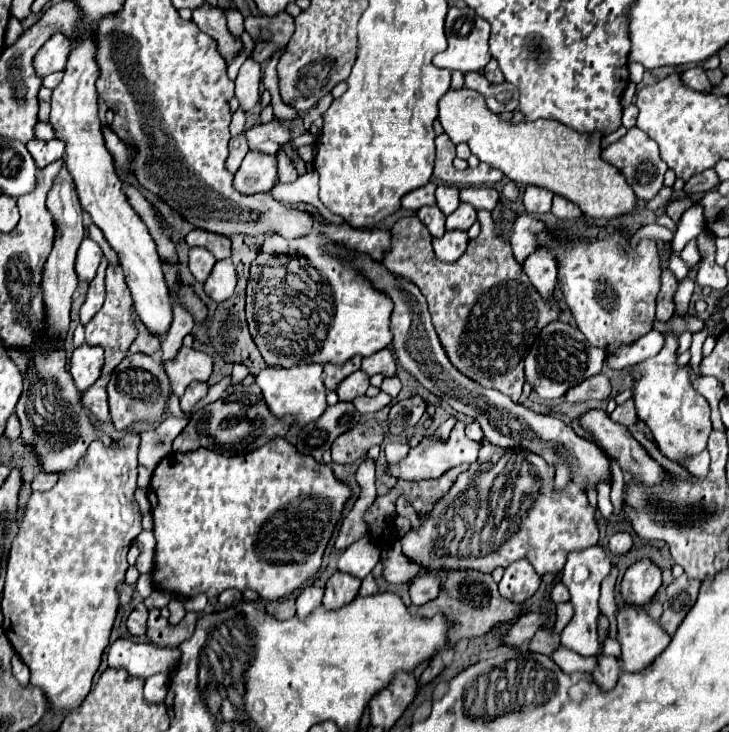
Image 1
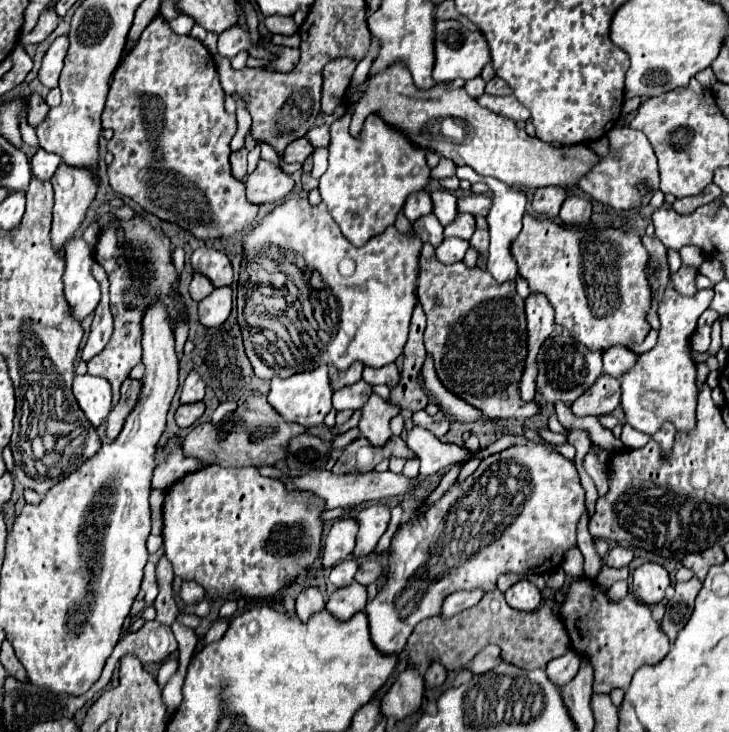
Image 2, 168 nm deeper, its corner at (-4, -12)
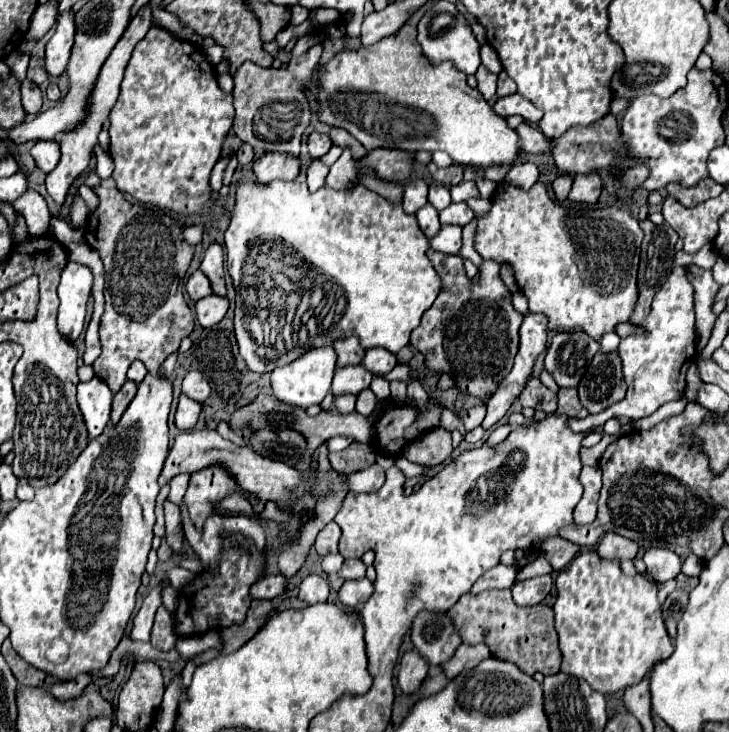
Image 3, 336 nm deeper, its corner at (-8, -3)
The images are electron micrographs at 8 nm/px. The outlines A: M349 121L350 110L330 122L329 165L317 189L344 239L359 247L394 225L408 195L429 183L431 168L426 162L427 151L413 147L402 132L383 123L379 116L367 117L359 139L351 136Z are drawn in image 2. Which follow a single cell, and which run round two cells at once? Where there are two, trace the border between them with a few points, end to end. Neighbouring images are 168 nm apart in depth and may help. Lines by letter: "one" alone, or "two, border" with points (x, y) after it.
A: one

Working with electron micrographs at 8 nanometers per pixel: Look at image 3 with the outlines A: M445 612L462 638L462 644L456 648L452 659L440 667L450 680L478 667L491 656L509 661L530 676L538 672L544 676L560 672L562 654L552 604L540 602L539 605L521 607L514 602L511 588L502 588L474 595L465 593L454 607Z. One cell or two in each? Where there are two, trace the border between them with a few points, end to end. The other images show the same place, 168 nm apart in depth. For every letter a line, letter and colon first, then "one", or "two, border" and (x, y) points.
A: two, border (462, 644), (483, 642), (492, 655)

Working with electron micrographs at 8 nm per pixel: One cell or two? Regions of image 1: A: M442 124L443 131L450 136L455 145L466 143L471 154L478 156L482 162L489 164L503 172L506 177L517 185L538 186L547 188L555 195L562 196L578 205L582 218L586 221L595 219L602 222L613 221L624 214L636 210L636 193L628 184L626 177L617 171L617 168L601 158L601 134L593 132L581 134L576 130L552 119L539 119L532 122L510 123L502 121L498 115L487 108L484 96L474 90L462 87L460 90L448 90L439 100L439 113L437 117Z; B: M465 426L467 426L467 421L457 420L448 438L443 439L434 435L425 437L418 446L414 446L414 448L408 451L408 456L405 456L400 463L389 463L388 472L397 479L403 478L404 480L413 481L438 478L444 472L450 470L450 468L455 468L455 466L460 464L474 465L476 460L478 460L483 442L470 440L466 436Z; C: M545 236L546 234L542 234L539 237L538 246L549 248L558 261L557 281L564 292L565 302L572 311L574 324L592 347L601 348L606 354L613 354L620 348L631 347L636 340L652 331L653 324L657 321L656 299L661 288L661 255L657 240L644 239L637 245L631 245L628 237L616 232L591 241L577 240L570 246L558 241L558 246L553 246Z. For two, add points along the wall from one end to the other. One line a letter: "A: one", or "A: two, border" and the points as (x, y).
A: one
B: one
C: one

